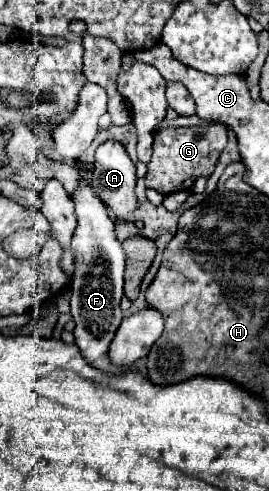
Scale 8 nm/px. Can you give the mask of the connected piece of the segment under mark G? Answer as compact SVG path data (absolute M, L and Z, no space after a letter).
M198 125L198 127L166 127L160 129L154 135L154 151L152 159L148 161L148 173L146 173L146 187L158 189L162 195L170 195L176 191L192 189L198 177L210 175L214 171L214 165L226 147L228 135L226 127L216 125Z

